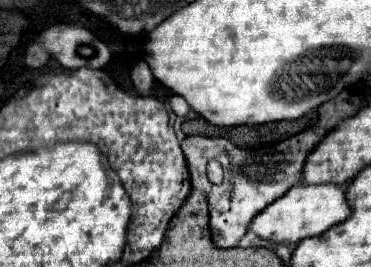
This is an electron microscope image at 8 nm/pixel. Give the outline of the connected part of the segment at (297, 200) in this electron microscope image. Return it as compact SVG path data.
M300 182L294 188L290 188L282 198L278 198L274 204L270 204L266 210L262 210L260 216L254 220L254 224L250 224L250 230L262 238L268 238L274 242L296 244L304 238L326 232L328 228L350 218L350 214L352 214L352 204L346 198L344 186Z

